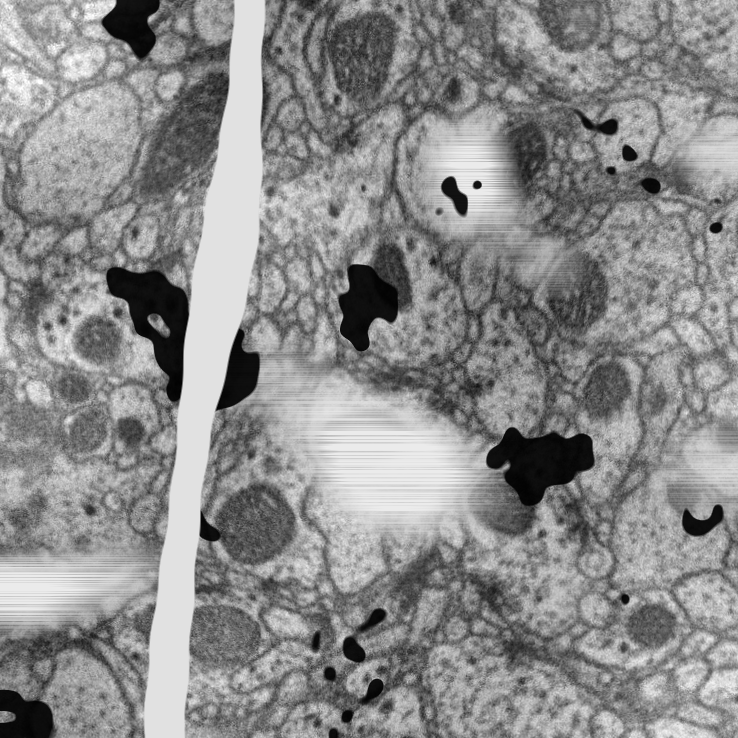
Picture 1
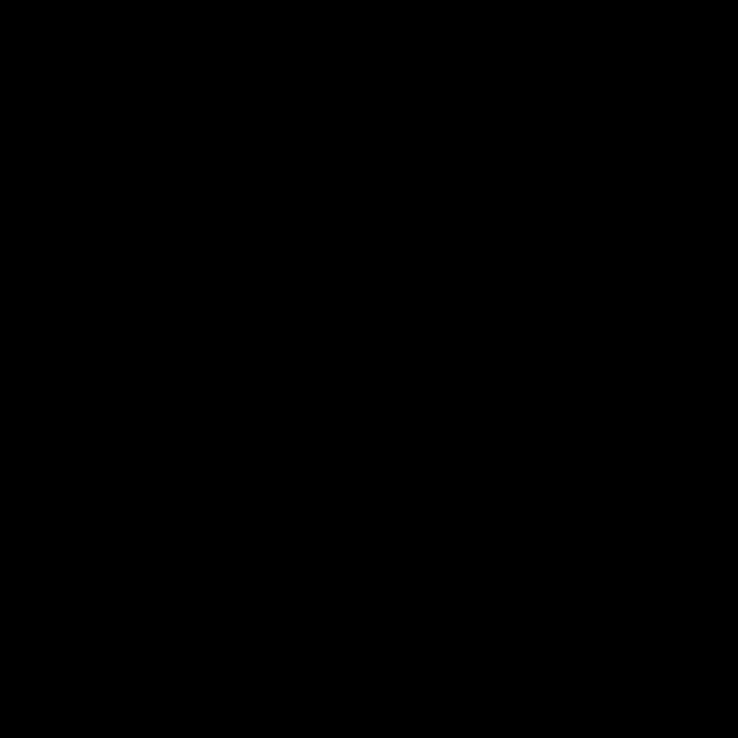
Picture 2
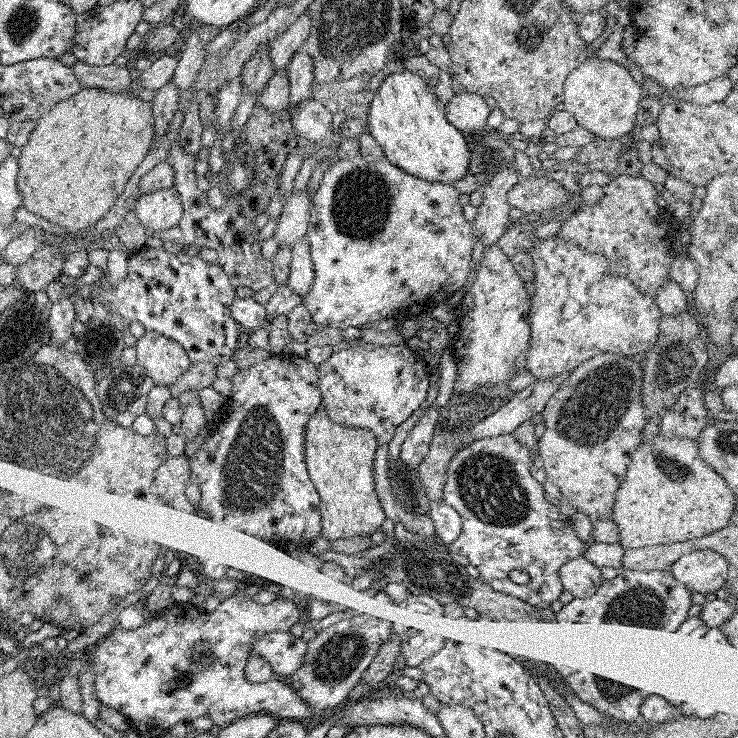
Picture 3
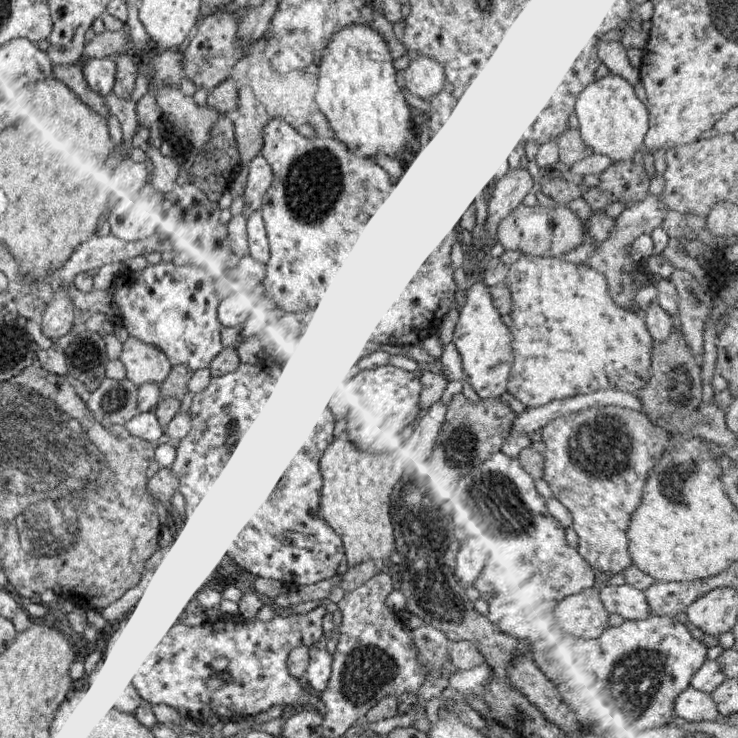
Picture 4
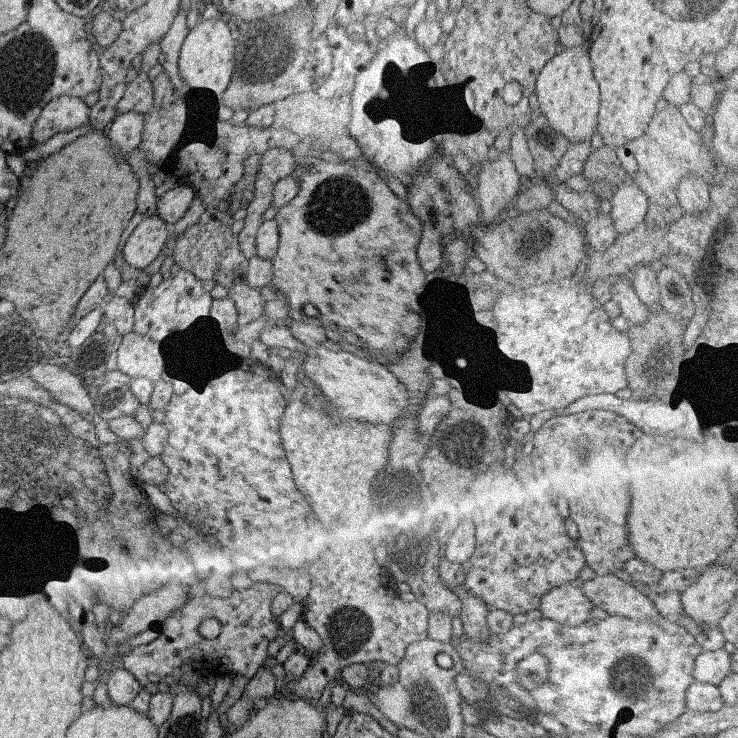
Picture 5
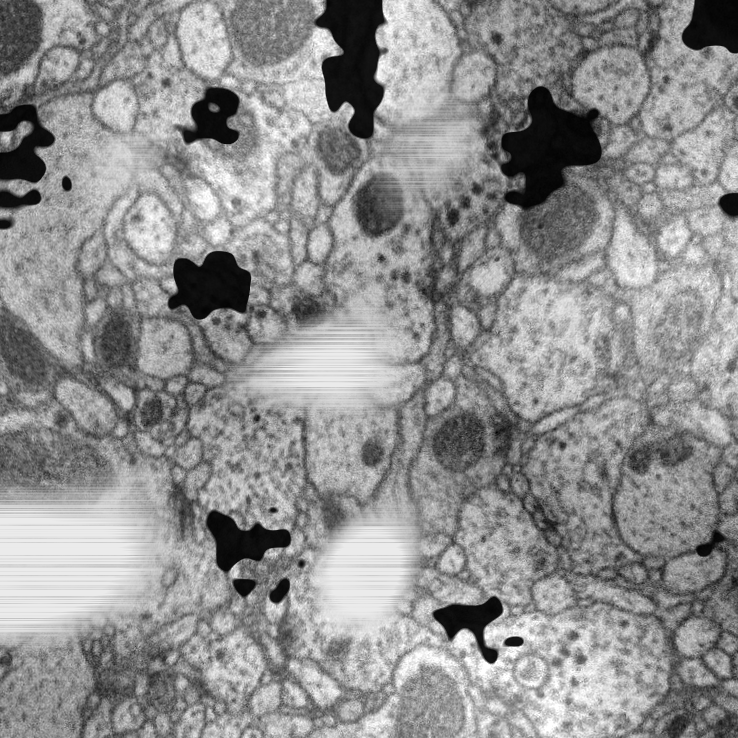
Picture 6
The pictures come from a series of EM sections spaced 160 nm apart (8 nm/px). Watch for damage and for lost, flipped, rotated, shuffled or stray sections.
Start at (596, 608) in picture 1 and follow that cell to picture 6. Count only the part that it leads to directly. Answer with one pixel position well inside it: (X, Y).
(554, 595)

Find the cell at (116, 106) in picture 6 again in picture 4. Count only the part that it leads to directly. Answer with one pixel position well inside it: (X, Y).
(101, 73)

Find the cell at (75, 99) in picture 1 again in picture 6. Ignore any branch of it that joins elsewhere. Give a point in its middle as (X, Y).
(50, 190)

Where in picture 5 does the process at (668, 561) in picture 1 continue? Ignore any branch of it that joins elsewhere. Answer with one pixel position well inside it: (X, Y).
(683, 508)

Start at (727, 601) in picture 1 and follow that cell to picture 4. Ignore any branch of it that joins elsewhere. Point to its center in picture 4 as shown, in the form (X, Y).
(717, 613)

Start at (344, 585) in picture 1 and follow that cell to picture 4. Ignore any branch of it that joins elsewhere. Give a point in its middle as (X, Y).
(356, 494)

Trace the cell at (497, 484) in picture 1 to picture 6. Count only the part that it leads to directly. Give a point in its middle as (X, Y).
(507, 554)

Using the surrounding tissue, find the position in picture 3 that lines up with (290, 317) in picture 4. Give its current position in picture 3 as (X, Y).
(331, 326)

